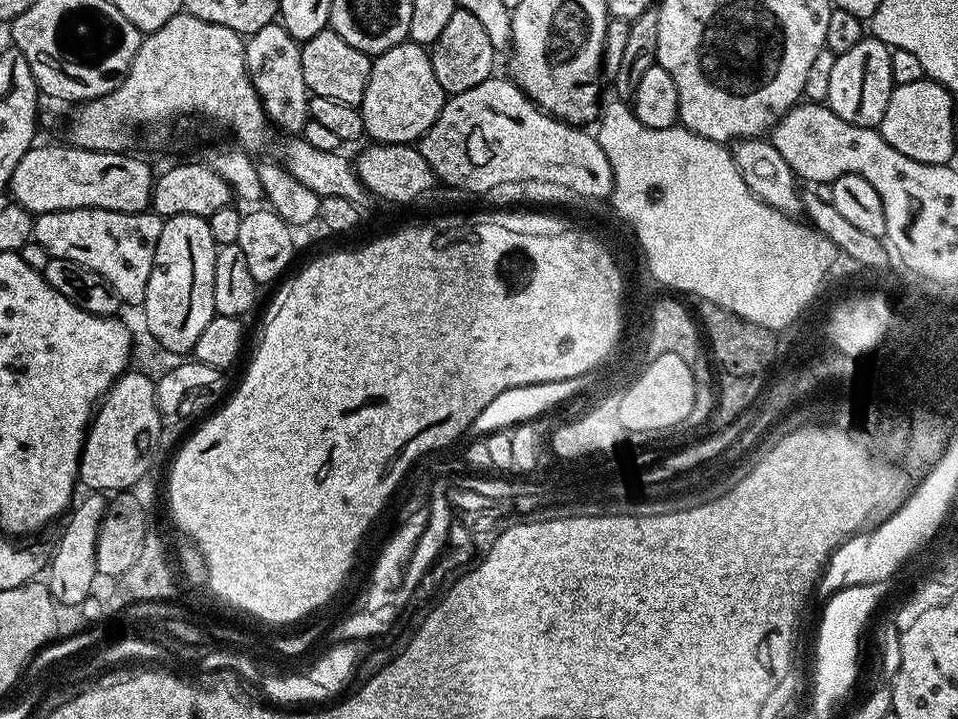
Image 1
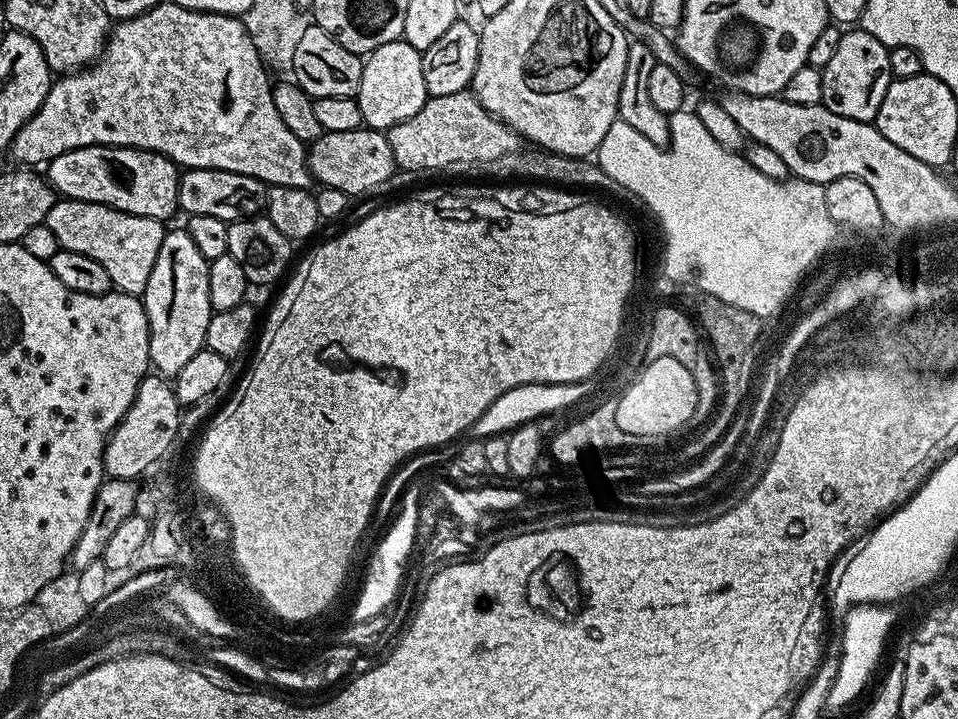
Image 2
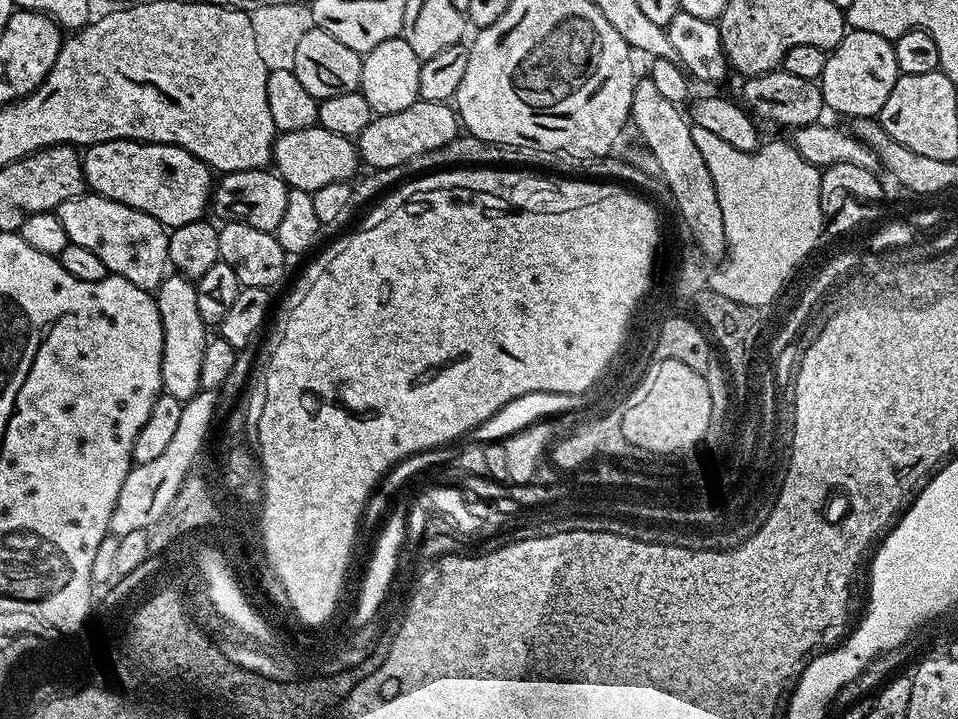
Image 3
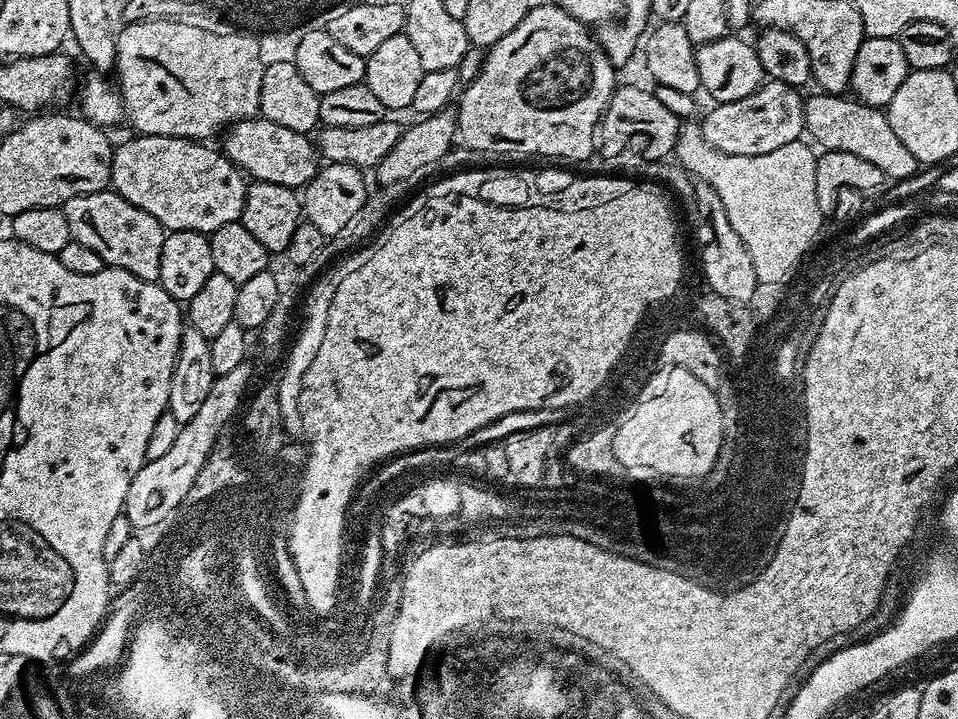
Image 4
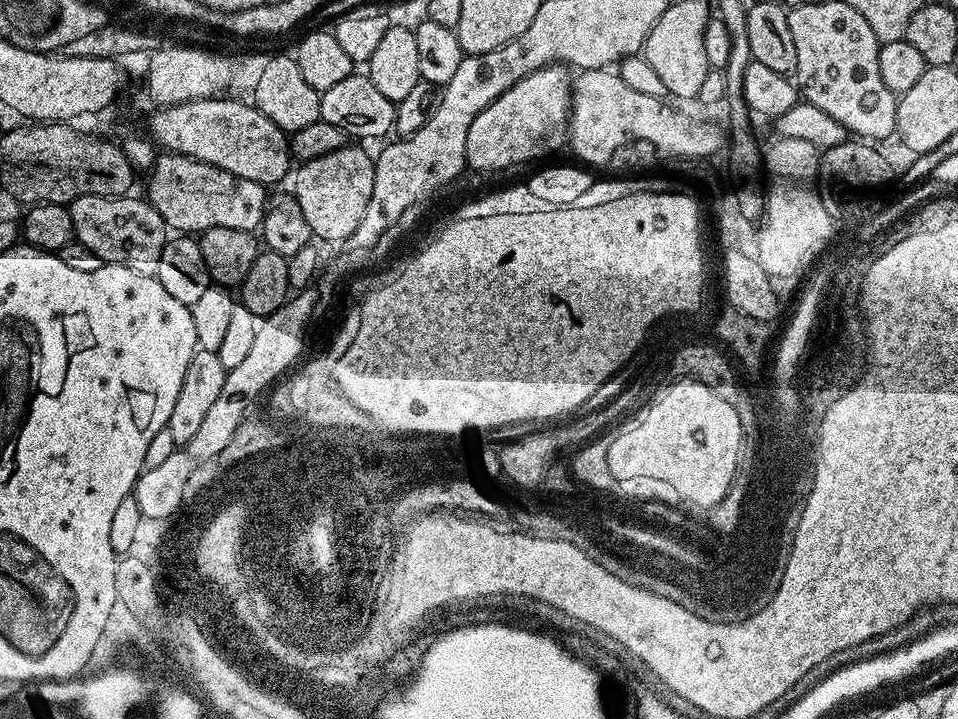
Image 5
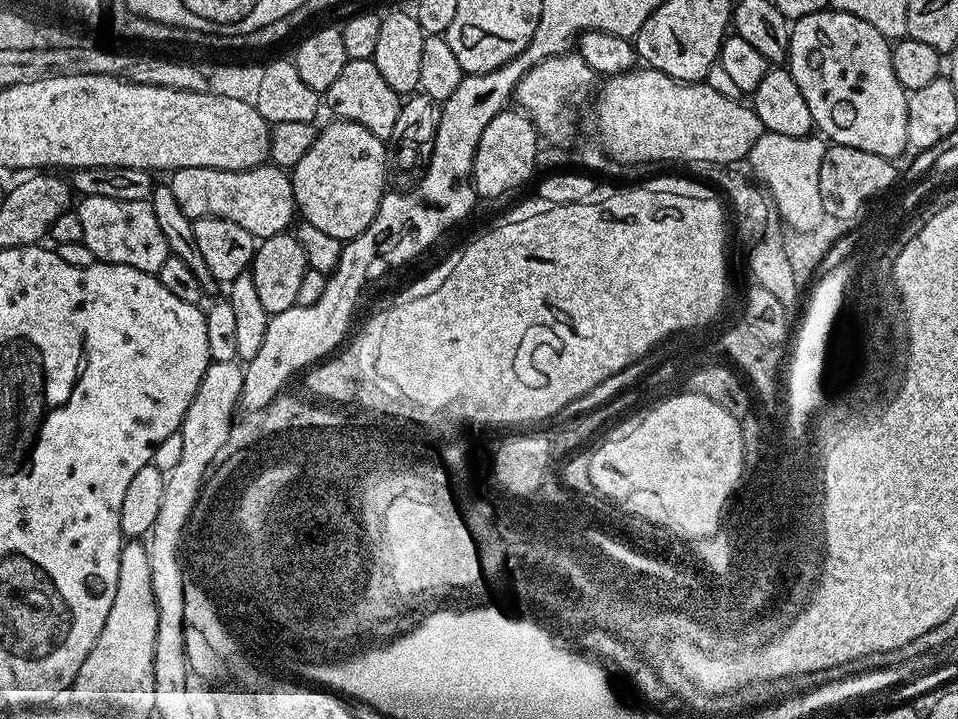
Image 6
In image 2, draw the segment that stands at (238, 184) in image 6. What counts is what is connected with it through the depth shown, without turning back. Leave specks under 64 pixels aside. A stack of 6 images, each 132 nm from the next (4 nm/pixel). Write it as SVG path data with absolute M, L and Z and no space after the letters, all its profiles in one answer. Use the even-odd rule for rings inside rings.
M95 144L48 161L46 179L61 197L82 202L105 204L126 214L138 214L165 222L177 215L178 182L181 169L170 158L141 148L113 148Z

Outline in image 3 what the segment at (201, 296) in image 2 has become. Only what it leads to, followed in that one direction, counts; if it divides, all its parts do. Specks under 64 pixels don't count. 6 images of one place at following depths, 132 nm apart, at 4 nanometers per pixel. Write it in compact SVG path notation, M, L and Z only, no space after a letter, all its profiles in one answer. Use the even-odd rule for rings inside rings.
M183 274L165 275L164 281L160 283L154 295L158 314L162 318L162 334L164 335L160 386L167 395L183 402L194 398L197 392L201 391L202 350L206 350L210 332L202 314L198 314L198 294L195 283L189 277Z

